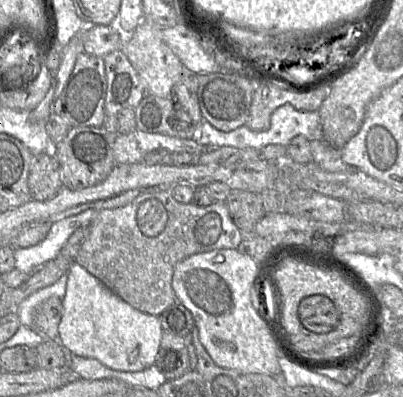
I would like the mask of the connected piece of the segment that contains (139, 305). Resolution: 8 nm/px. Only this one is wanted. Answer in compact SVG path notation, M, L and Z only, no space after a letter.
M170 191L141 194L123 207L101 210L88 227L89 234L78 252L76 263L133 308L153 316L159 316L178 300L172 287L177 263L194 254L237 249L243 239L243 233L231 219L225 202L214 201L206 207L193 202L183 204L176 201Z

